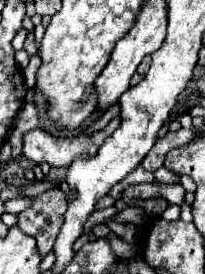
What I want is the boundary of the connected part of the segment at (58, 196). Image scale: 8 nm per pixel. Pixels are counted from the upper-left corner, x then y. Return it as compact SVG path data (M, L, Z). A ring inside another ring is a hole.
M52 187L36 195L32 205L26 211L18 213L16 227L36 239L40 257L52 251L54 239L64 223L64 213L66 213L66 193L60 187Z

